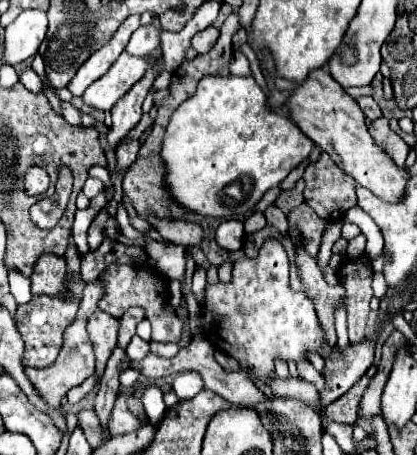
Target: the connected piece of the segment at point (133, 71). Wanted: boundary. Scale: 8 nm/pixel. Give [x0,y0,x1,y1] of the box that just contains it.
[82,53,148,111]

